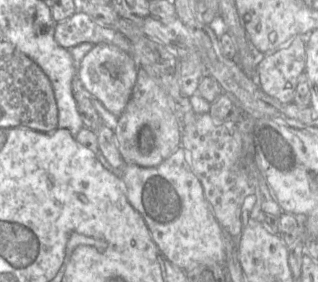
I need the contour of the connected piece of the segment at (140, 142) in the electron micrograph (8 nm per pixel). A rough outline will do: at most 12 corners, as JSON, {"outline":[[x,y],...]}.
{"outline":[[140,66],[114,132],[125,165],[181,147],[164,89]]}

